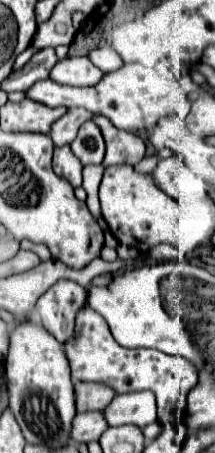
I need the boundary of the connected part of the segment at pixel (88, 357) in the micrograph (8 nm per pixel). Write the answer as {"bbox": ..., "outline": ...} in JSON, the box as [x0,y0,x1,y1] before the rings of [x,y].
{"bbox":[64,305,198,421],"outline":[[[88,305],[78,313],[76,337],[68,341],[64,349],[72,367],[72,379],[106,383],[118,393],[150,389],[156,395],[160,421],[166,421],[166,415],[176,415],[176,411],[184,413],[186,395],[198,381],[196,367],[192,367],[192,363],[182,357],[164,355],[162,351],[156,351],[156,349],[126,349],[118,345],[106,321]]]}

